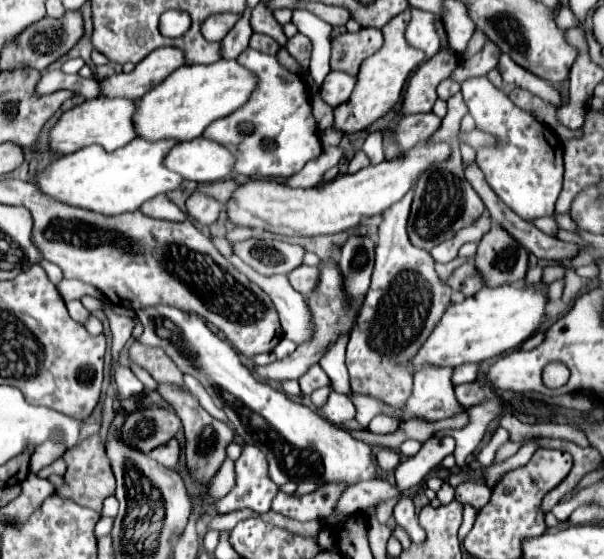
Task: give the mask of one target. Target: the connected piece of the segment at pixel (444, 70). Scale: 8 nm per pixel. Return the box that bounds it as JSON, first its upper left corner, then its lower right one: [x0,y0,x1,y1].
[401,48,459,114]

